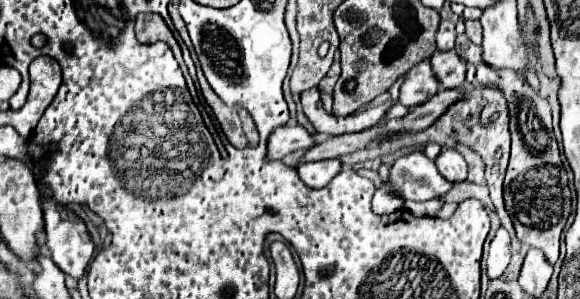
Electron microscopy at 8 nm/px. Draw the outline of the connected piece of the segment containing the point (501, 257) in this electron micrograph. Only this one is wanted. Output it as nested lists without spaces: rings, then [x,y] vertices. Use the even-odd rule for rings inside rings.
[[[500,226],[494,240],[490,242],[490,252],[488,252],[488,260],[486,260],[490,280],[502,276],[508,262],[510,262],[510,234],[506,232],[506,228]]]

